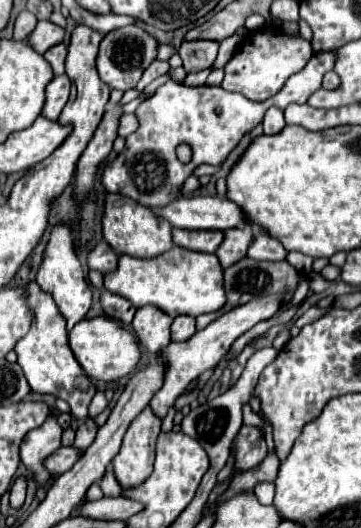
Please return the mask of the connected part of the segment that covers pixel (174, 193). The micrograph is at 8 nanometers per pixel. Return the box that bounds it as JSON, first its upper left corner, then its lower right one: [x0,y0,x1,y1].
[101,51,335,207]

